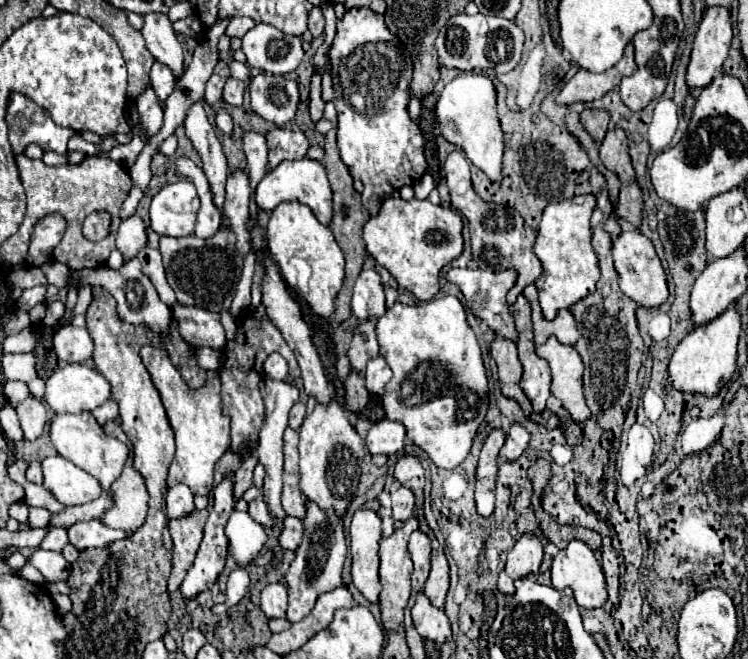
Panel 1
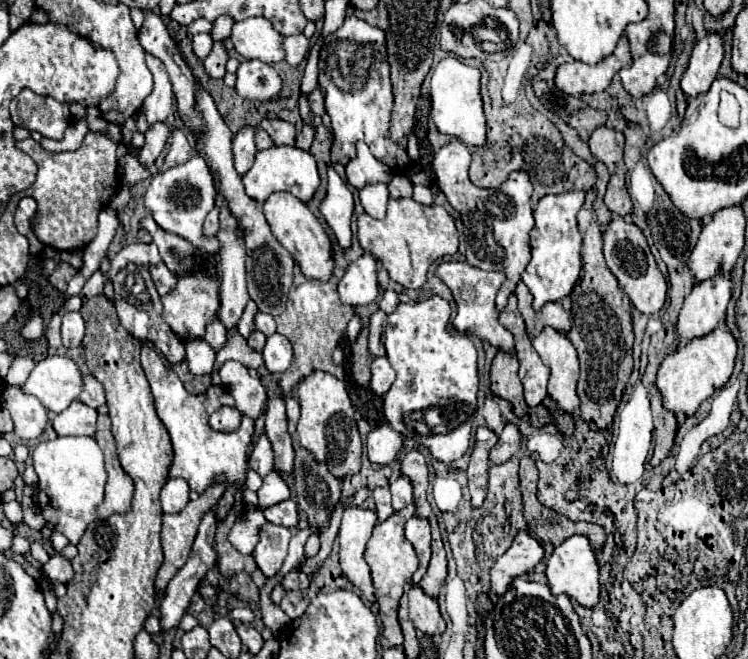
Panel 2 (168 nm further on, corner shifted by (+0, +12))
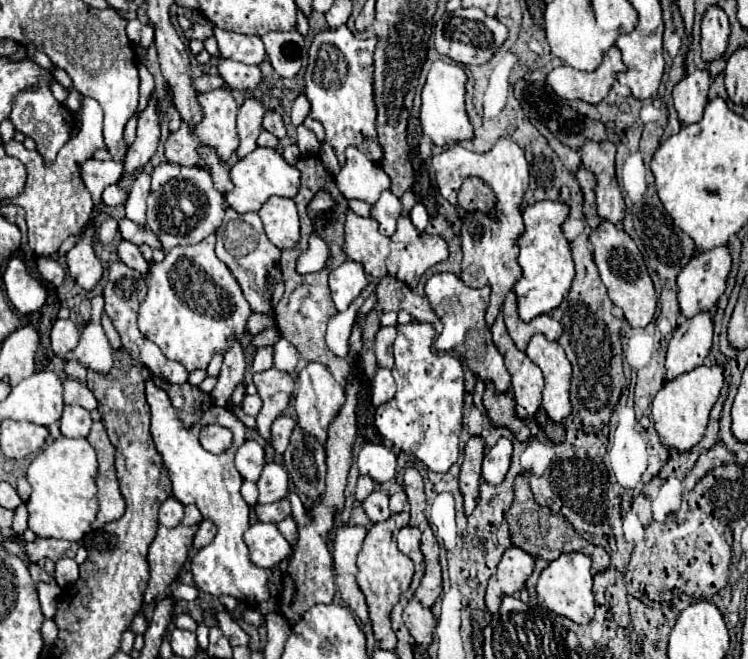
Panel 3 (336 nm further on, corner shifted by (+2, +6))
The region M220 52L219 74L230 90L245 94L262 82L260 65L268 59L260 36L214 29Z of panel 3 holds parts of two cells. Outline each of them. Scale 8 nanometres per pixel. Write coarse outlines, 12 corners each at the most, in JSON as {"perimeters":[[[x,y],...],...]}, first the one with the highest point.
{"perimeters":[[[214,29],[222,59],[261,65],[260,36]],[[220,58],[230,90],[245,94],[262,82],[260,65]]]}

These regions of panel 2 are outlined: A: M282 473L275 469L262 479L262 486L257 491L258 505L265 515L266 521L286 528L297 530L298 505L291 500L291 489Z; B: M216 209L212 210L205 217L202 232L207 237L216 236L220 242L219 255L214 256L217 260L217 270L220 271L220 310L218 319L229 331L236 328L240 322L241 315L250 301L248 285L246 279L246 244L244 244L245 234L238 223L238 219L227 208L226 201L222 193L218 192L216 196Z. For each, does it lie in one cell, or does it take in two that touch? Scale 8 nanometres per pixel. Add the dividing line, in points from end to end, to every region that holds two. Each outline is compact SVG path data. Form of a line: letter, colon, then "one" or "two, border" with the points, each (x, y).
A: two, border (289, 499), (283, 499), (262, 509)
B: two, border (217, 208), (219, 213), (219, 229), (216, 235)

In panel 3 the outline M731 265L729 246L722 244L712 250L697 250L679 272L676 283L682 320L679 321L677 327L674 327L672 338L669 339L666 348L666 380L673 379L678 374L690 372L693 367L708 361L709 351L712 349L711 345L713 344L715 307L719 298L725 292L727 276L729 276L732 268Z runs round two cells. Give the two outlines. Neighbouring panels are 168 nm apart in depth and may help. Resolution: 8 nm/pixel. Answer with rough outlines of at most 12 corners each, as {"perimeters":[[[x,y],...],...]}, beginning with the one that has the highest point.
{"perimeters":[[[729,246],[700,250],[677,276],[681,318],[714,309],[732,268]],[[716,309],[682,318],[666,352],[666,380],[708,361]]]}

